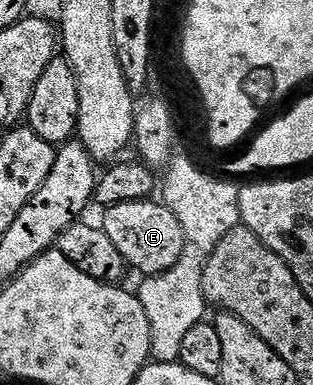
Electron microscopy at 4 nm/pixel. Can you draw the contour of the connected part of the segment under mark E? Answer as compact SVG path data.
M148 198L131 200L110 206L105 212L103 230L115 247L119 249L126 264L137 271L142 271L142 276L164 275L177 266L183 256L185 247L185 231L179 217L171 208L166 207L161 201L150 201Z

